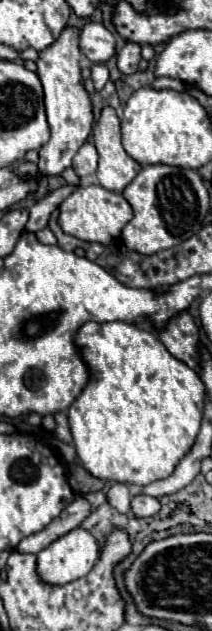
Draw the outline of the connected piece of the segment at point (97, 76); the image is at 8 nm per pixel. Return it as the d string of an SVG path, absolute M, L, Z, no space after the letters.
M103 63L93 65L93 67L91 67L91 79L95 81L95 91L101 91L103 85L107 83L107 79L109 79L109 71L107 71L107 67L105 67Z

